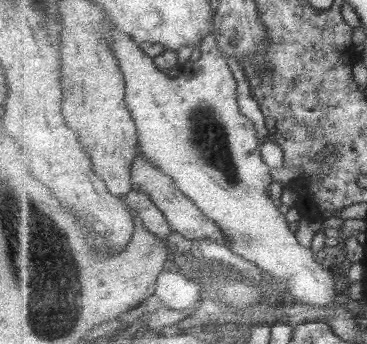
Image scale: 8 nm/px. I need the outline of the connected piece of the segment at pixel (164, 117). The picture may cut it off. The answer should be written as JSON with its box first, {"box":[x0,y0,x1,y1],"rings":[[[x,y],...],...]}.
{"box":[111,30,337,307],"rings":[[[118,30],[117,34],[113,36],[111,34],[111,44],[118,56],[120,67],[122,68],[124,77],[126,78],[126,101],[130,108],[131,114],[134,116],[134,121],[138,126],[138,139],[139,139],[139,152],[145,155],[155,166],[158,166],[162,171],[165,171],[167,176],[173,178],[176,187],[179,187],[202,211],[207,215],[207,218],[214,220],[222,230],[226,240],[228,240],[228,247],[239,256],[246,258],[247,260],[254,262],[257,266],[260,266],[262,270],[271,274],[274,280],[285,280],[287,282],[288,297],[290,302],[296,302],[297,304],[309,304],[313,306],[332,307],[336,303],[335,300],[335,281],[337,276],[332,274],[332,269],[328,269],[328,266],[323,263],[318,255],[315,255],[311,248],[303,246],[300,242],[297,242],[295,234],[291,232],[289,228],[289,222],[287,214],[281,214],[279,208],[273,204],[273,200],[269,197],[269,186],[271,182],[271,167],[265,164],[265,160],[261,158],[261,143],[258,136],[258,130],[254,120],[247,118],[240,109],[238,103],[238,84],[237,79],[233,78],[233,72],[227,64],[228,56],[221,50],[217,42],[217,38],[211,33],[203,44],[199,46],[199,52],[191,59],[191,66],[187,66],[187,70],[183,70],[183,74],[179,74],[178,77],[171,78],[171,74],[164,73],[157,68],[154,63],[154,59],[151,58],[136,42],[134,37],[130,35],[123,36]]]}

